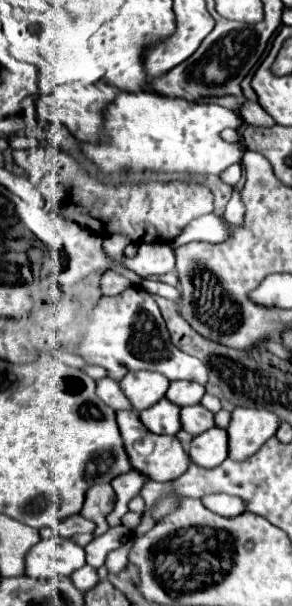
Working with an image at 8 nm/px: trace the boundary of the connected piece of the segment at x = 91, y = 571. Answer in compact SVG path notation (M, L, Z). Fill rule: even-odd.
M82 566L82 570L76 570L74 574L72 574L72 582L74 582L74 586L76 588L80 588L80 590L92 590L96 584L98 584L98 570L96 568L92 568L92 566Z

